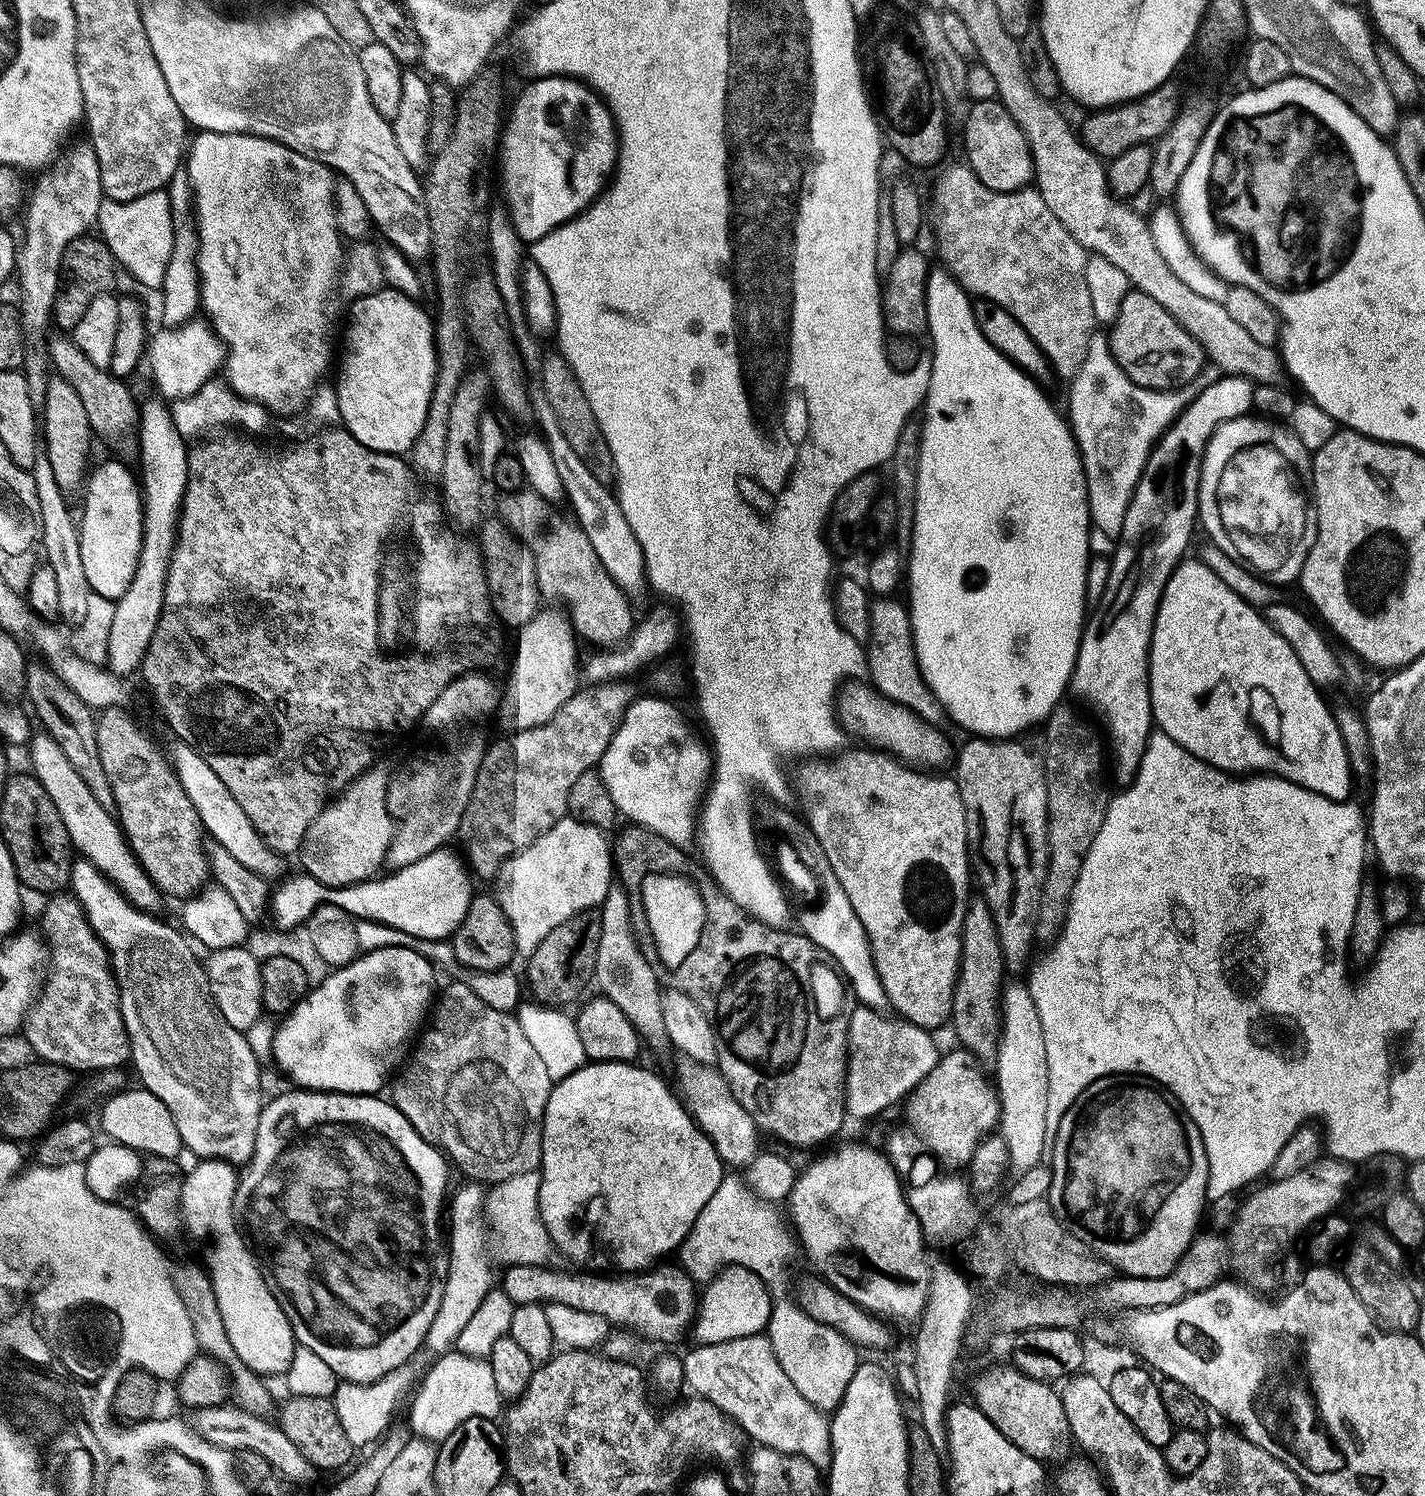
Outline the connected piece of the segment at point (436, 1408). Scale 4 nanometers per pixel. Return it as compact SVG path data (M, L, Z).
M449 1350L433 1360L436 1361L423 1373L408 1408L408 1424L413 1437L439 1442L454 1434L454 1430L470 1418L496 1420L501 1415L502 1401L487 1359Z

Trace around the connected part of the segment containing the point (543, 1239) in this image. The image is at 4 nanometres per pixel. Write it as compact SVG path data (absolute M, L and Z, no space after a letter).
M535 1171L516 1174L500 1184L493 1184L488 1192L488 1216L500 1239L500 1252L513 1264L544 1264L547 1261L550 1231L538 1207L540 1177Z

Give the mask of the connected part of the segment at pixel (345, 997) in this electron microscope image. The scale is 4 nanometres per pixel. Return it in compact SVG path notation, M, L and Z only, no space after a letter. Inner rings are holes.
M400 944L367 952L351 960L345 968L329 971L329 976L317 988L315 985L291 1013L281 1019L284 1021L275 1029L271 1059L296 1083L293 1085L297 1089L353 1094L379 1093L384 1079L386 1084L393 1075L397 1067L396 1059L404 1043L408 1039L411 1041L425 1023L434 1000L432 987L436 984L436 972L431 962L422 953L412 948L403 948Z

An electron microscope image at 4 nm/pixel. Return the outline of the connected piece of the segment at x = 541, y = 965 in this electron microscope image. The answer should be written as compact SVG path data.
M577 914L566 923L558 925L554 930L550 930L550 934L543 936L536 947L531 949L528 960L528 984L526 980L526 988L533 992L535 999L541 1005L547 1006L568 1006L576 995L584 988L584 983L589 982L593 975L595 966L595 954L598 950L600 921L595 915Z

